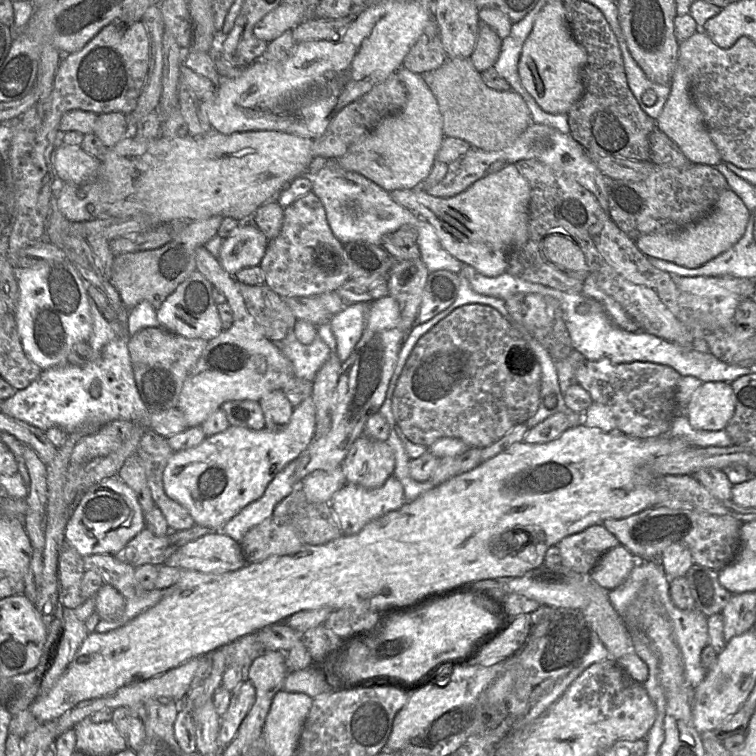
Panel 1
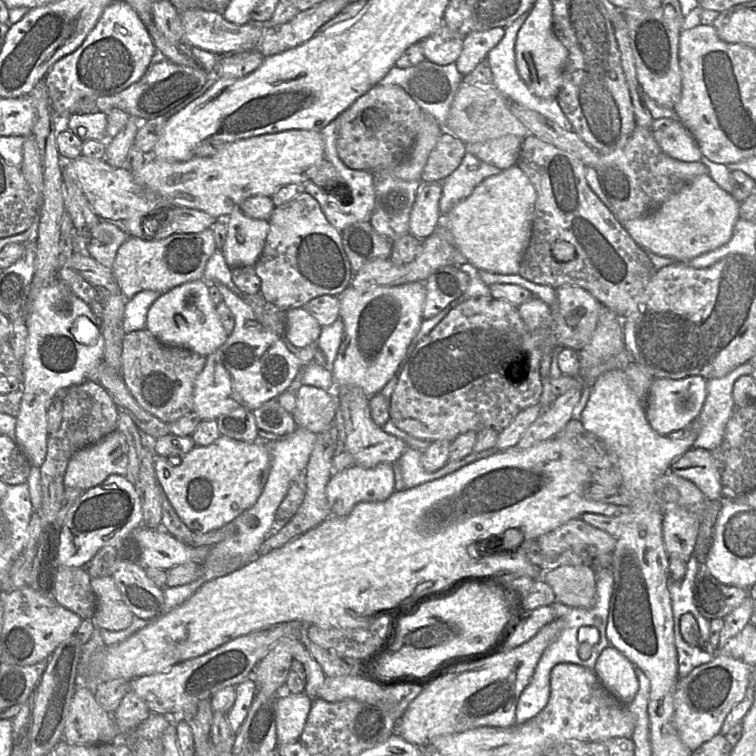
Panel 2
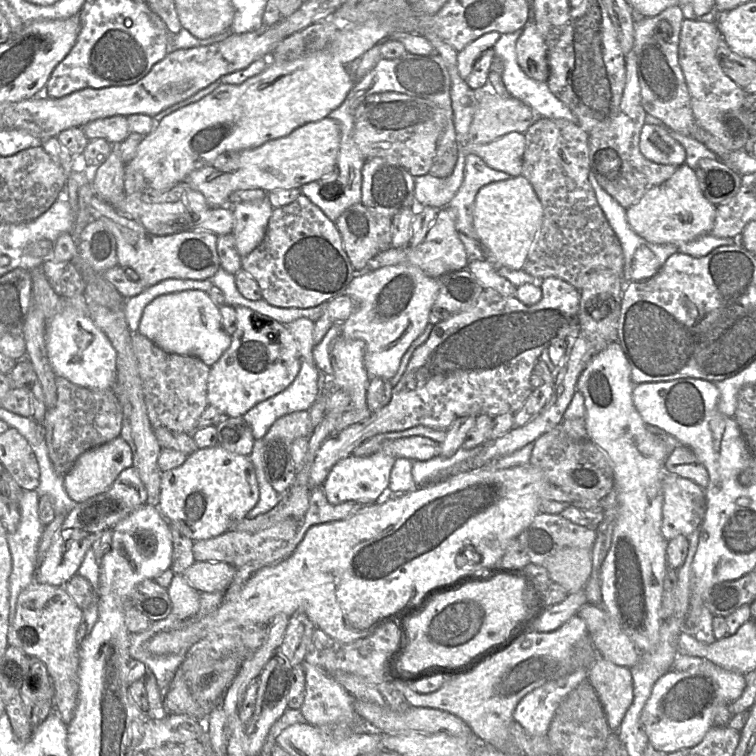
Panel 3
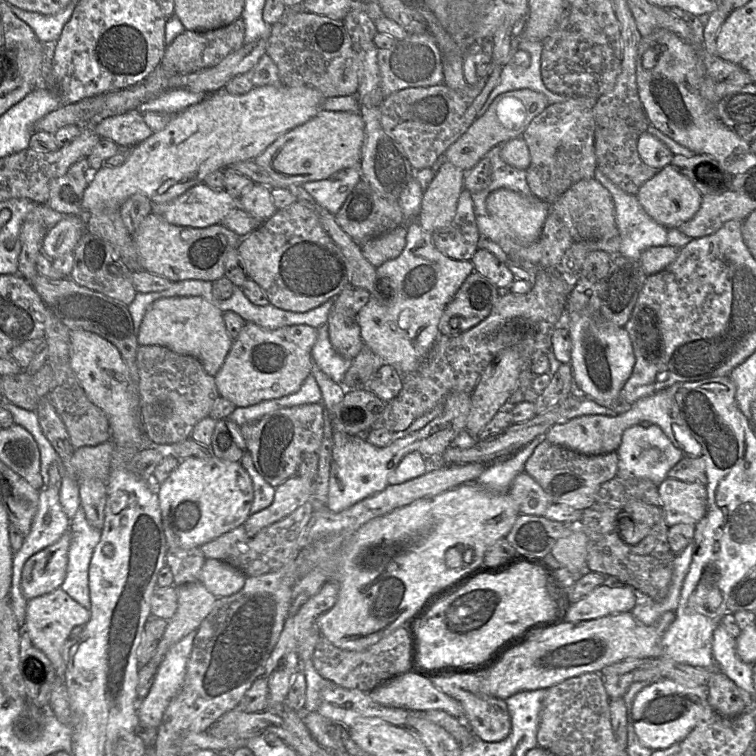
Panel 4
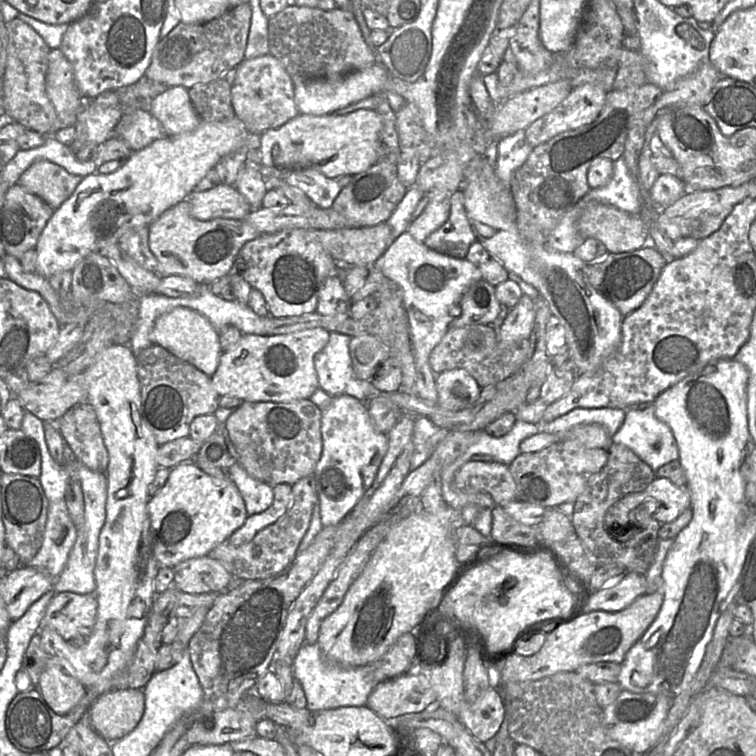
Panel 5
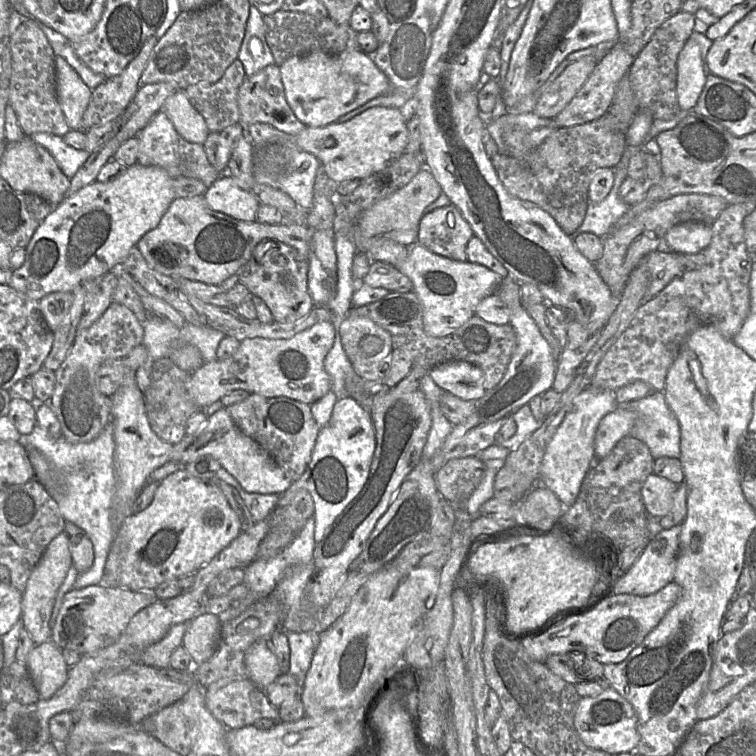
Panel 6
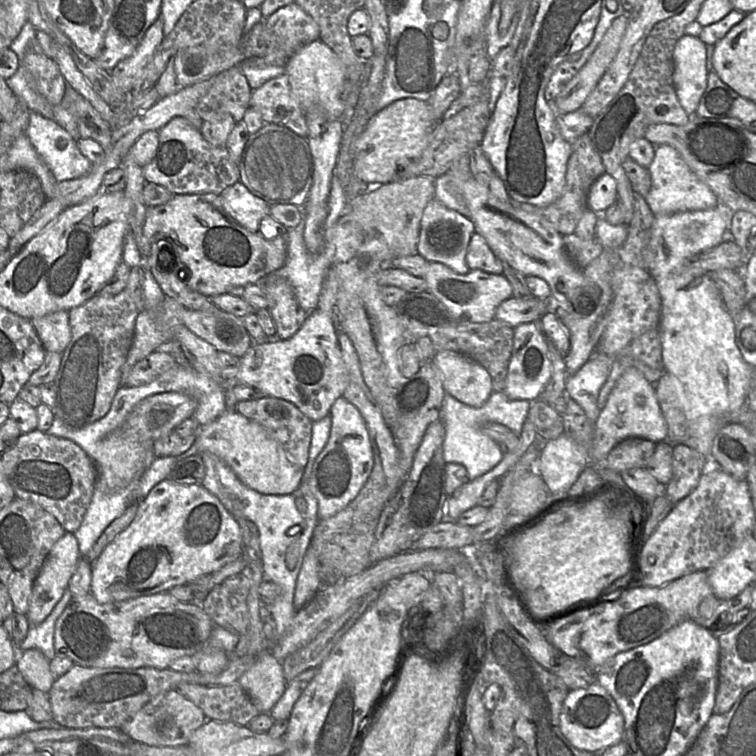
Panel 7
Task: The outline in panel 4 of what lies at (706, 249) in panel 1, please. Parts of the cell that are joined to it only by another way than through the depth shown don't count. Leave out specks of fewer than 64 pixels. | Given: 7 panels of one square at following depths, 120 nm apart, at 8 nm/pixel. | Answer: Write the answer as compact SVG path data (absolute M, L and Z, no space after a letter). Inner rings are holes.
M669 164L646 181L639 189L637 198L645 212L658 224L666 228L677 228L690 220L699 210L702 195L687 176Z

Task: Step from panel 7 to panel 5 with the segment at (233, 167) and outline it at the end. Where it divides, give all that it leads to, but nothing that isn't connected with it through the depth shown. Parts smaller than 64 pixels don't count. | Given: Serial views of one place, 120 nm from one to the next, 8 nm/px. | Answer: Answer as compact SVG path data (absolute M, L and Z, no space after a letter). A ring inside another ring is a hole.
M135 108L130 113L123 113L115 134L128 144L132 152L169 136L161 122L146 108Z

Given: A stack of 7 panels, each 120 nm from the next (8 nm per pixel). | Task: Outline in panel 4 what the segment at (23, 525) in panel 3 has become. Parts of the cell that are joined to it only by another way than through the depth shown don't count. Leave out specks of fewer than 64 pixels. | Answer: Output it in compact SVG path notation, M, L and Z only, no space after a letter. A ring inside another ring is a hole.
M49 488L39 490L39 505L36 515L33 519L29 533L24 537L22 547L14 553L12 563L12 581L11 581L11 606L19 629L24 624L27 599L21 591L21 575L25 562L37 552L57 542L64 533L70 529L71 519L69 519L60 503L60 491Z

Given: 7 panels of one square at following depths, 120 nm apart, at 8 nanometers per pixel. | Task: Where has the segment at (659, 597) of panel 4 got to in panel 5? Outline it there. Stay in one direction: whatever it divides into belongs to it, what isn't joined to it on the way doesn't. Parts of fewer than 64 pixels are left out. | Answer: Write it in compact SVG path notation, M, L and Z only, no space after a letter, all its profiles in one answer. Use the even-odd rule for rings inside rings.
M612 443L607 463L598 473L588 479L584 490L574 502L574 513L570 517L575 533L594 566L615 564L624 568L627 573L647 573L657 551L661 523L652 518L633 538L626 542L619 542L606 531L605 515L611 506L626 495L645 491L654 478L655 472L652 468L631 449L622 444Z

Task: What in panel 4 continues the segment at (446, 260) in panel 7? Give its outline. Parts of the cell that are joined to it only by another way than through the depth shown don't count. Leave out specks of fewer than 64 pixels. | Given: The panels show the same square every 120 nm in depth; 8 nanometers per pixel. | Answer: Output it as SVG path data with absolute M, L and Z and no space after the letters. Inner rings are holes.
M462 189L453 220L432 234L432 242L445 256L470 261L478 249L479 238L471 193Z

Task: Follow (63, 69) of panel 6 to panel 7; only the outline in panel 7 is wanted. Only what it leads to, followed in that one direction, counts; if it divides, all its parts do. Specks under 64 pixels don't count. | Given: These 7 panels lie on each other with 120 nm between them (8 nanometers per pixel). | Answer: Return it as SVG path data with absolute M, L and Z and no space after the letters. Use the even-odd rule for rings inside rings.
M66 85L61 102L74 116L81 138L98 142L105 150L111 144L112 126L101 117L100 113L74 88Z

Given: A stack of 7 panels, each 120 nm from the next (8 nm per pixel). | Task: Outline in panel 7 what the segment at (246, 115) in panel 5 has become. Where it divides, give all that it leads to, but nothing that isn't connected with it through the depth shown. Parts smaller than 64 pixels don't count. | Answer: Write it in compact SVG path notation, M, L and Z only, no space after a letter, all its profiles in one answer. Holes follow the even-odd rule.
M286 73L252 90L249 106L261 113L265 123L281 125L301 137L308 137L304 109L293 95Z

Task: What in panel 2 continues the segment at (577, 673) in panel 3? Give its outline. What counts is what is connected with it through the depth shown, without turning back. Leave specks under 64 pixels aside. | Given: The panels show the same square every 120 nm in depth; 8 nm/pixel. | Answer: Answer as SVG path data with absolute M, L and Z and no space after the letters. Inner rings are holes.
M558 636L541 655L529 684L522 691L518 699L515 712L516 724L523 724L536 716L546 706L549 700L551 671L557 664L560 664L556 662L558 661L559 653L557 653L557 651L559 651L559 649L553 649L553 645L556 643L557 639Z

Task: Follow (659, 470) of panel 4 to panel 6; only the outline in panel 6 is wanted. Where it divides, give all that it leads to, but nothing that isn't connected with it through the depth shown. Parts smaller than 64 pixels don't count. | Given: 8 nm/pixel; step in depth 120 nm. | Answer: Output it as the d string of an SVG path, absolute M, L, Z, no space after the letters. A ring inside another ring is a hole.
M664 390L651 391L647 397L620 404L636 414L629 436L644 442L653 457L680 458L680 425L669 408Z

